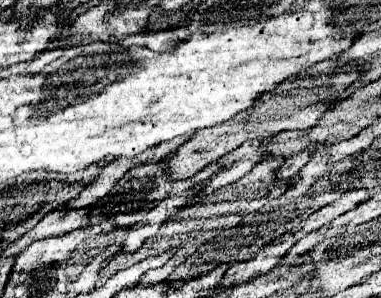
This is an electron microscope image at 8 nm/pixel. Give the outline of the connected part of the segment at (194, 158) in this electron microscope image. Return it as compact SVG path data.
M266 92L250 110L238 112L238 116L230 118L228 122L198 130L174 154L162 160L162 164L166 164L164 174L174 182L190 178L210 162L216 162L218 158L222 158L224 154L228 154L230 150L238 148L248 140L262 140L262 136L274 136L282 130L306 130L314 126L324 110L326 110L326 104L318 104L318 92L294 92L294 96L274 96L274 92Z

